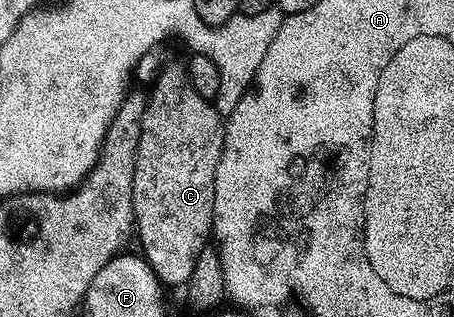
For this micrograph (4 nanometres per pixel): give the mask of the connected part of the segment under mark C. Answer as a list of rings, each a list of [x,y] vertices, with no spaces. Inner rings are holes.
[[[186,66],[166,67],[154,76],[147,95],[141,141],[135,150],[133,209],[141,254],[160,284],[170,288],[190,284],[193,265],[213,235],[215,174],[223,152],[225,119],[212,100],[193,89]]]

